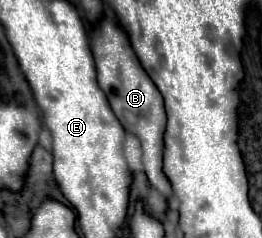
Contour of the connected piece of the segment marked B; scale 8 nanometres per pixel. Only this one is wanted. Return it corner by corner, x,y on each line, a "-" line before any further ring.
103,19
95,31
91,31
91,49
97,67
99,87
109,99
109,105
127,133
135,135
141,141
143,151
143,171
149,183
163,195
169,203
171,199
171,185
163,175
163,133
165,133
165,111
163,111
163,97
155,83
149,79
145,69
141,67
125,31
111,19

